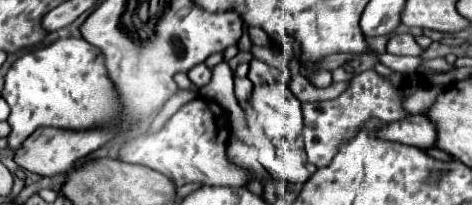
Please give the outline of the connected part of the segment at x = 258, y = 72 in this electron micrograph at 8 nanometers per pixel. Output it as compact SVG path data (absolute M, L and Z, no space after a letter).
M252 59L252 61L250 61L250 73L248 73L248 79L250 79L254 85L272 83L272 81L278 79L278 69L274 69L272 65L268 65L268 63L264 63L264 61Z

